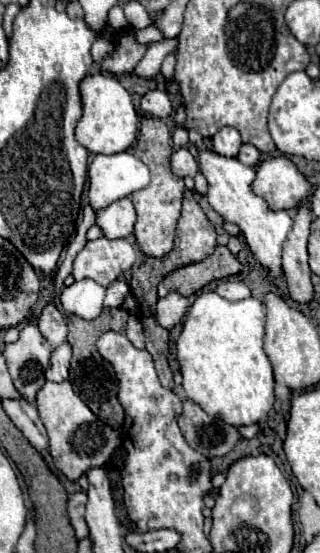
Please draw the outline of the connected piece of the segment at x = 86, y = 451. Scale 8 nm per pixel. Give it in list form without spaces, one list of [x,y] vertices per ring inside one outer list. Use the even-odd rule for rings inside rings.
[[[46,381],[36,395],[36,405],[50,437],[50,455],[54,459],[54,465],[70,481],[78,481],[80,475],[88,473],[88,469],[92,467],[104,467],[114,449],[120,445],[120,429],[114,429],[104,421],[100,421],[88,409],[88,405],[74,393],[70,381],[62,383]]]

